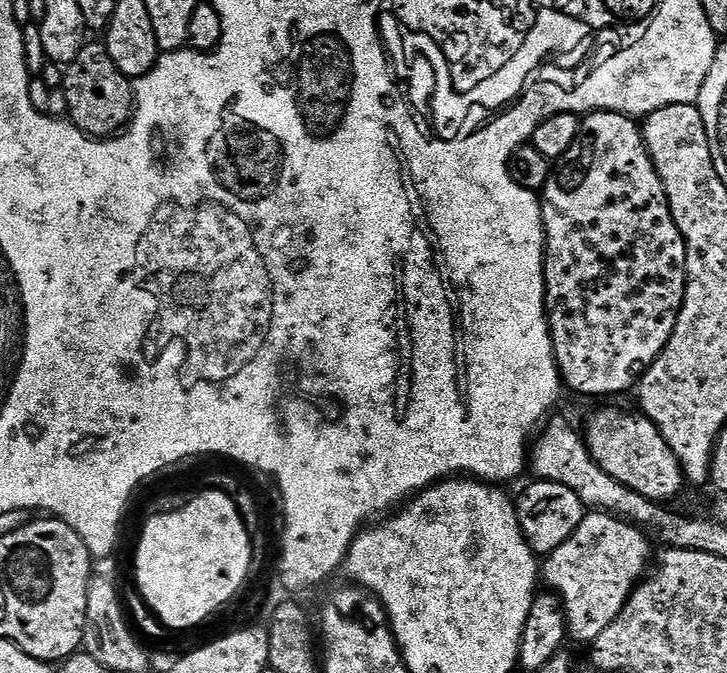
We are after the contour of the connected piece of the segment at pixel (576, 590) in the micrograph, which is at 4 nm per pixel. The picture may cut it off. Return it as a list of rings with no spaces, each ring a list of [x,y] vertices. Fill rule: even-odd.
[[[592,510],[572,537],[550,553],[545,564],[543,561],[543,579],[545,576],[553,584],[551,587],[563,603],[571,639],[595,642],[602,630],[618,618],[624,603],[645,575],[644,567],[652,552],[647,535],[647,531],[627,519],[603,510]]]

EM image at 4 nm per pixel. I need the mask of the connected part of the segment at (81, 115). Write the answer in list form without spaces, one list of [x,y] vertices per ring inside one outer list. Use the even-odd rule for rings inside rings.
[[[86,43],[80,56],[66,70],[62,87],[69,99],[67,115],[71,123],[93,138],[112,138],[129,127],[134,115],[134,84],[122,74],[103,43]]]

